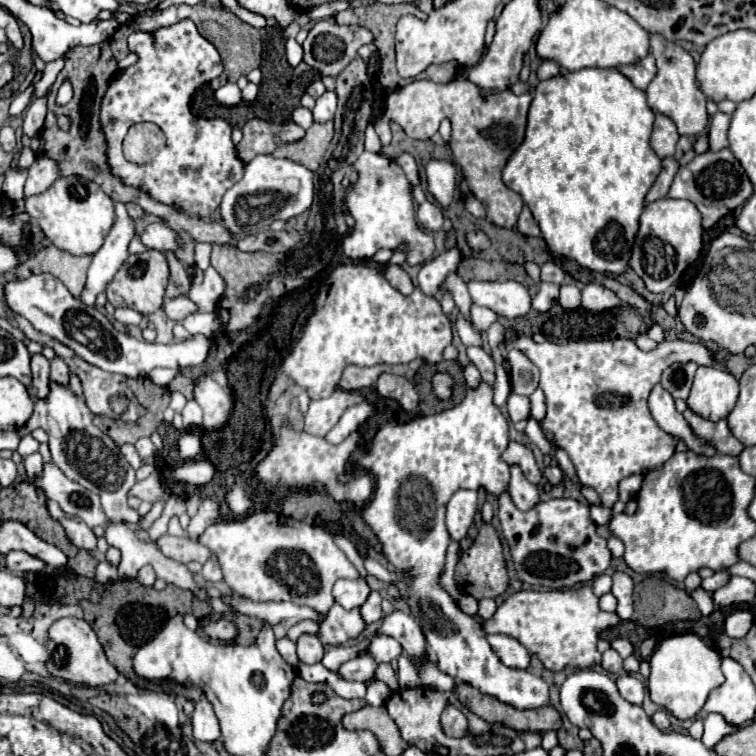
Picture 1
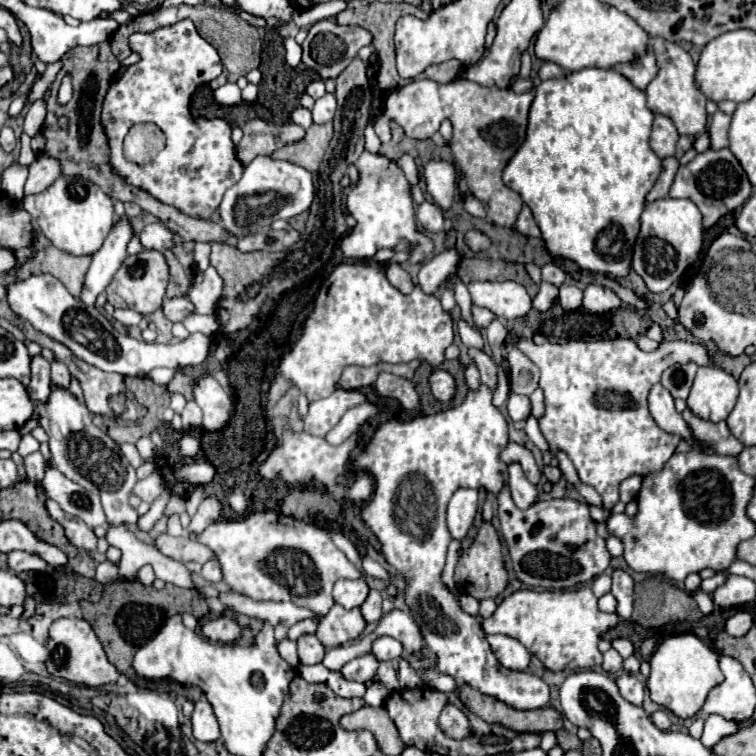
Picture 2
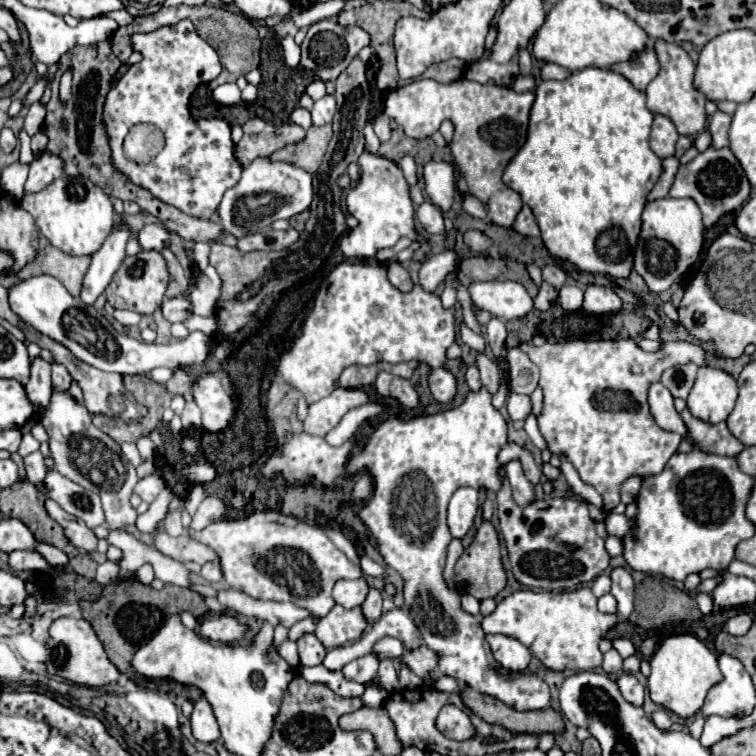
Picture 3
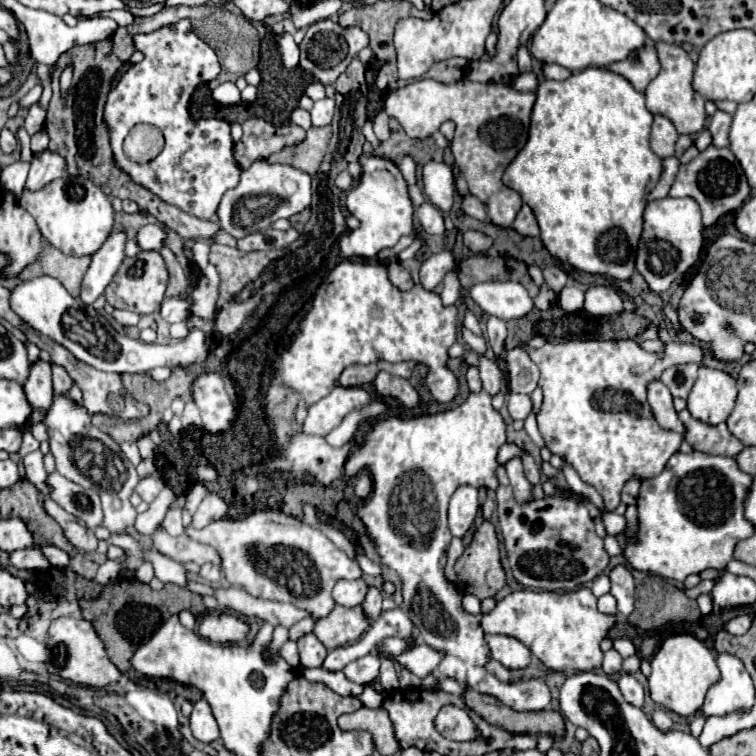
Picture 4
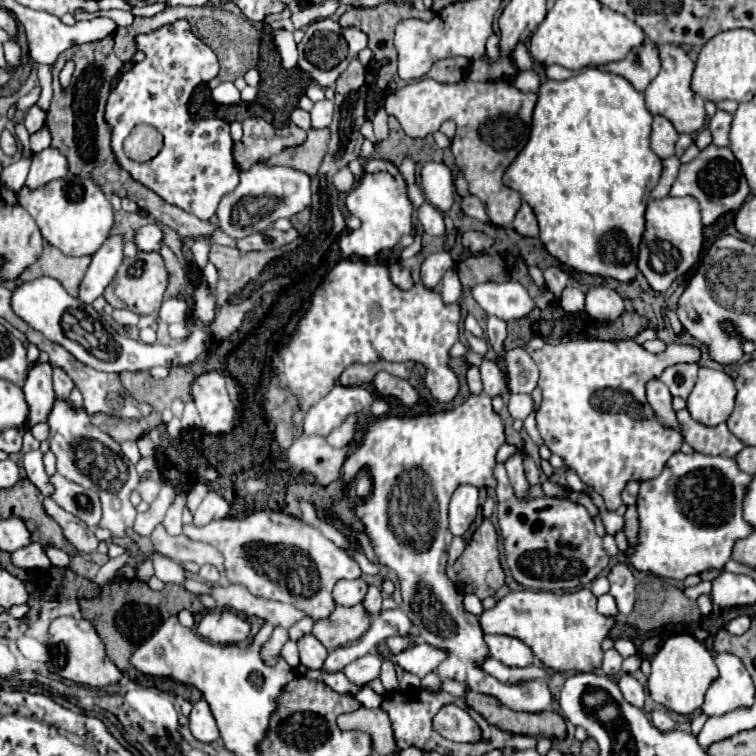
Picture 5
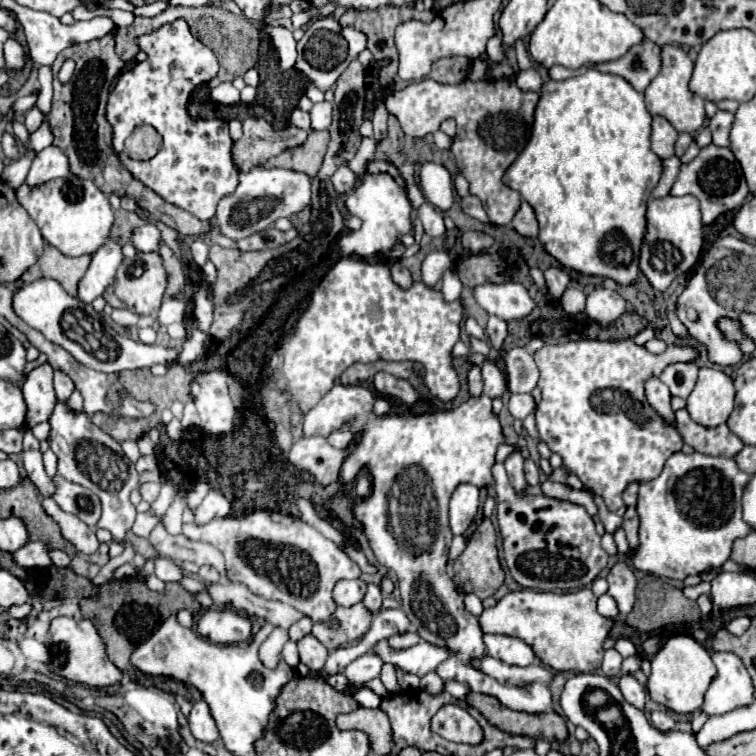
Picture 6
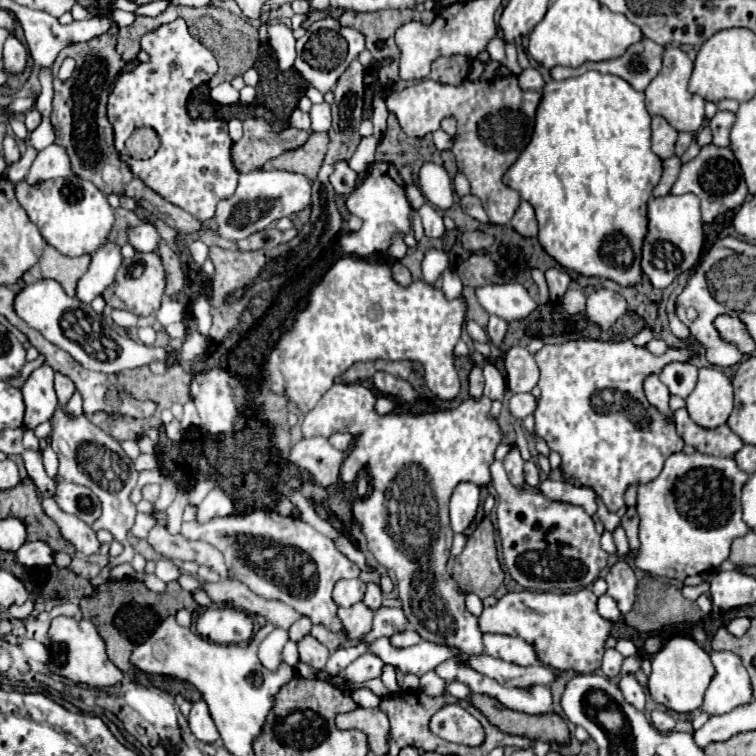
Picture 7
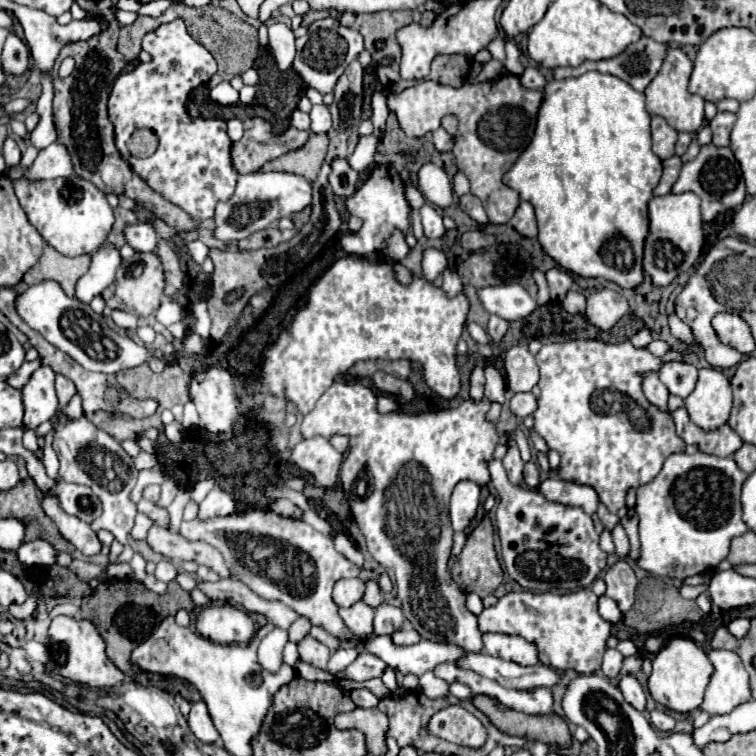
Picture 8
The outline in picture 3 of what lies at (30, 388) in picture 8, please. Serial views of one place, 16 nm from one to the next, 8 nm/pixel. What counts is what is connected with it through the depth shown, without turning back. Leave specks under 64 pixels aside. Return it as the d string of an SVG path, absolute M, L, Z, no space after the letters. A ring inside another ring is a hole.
M36 358L32 362L30 380L24 386L26 396L30 404L34 406L34 414L30 420L40 420L40 410L48 408L50 396L52 396L52 380L50 380L50 362L44 362L42 358Z

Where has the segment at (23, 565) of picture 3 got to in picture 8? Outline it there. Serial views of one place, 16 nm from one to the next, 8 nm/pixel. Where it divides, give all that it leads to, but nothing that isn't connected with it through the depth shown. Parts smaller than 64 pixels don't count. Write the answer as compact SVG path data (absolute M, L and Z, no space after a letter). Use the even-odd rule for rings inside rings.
M34 540L34 542L24 542L18 548L18 558L26 566L52 566L58 560L58 550L48 544L46 540Z

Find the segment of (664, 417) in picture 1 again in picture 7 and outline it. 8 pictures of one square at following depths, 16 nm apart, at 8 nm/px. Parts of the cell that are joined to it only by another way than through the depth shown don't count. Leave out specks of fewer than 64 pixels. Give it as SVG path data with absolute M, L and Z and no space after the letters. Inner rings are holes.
M656 374L644 378L644 394L646 394L648 402L650 402L652 406L656 406L662 414L672 416L672 410L670 410L670 406L668 406L670 392L668 392L668 388L658 380Z

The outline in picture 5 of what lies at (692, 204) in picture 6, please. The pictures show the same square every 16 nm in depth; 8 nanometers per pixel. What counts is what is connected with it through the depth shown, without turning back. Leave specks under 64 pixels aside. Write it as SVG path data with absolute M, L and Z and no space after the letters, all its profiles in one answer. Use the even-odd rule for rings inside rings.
M666 196L660 200L650 200L646 208L646 232L642 236L640 254L638 254L638 268L646 276L648 284L664 292L668 286L690 270L702 250L702 220L700 220L700 206L694 196Z

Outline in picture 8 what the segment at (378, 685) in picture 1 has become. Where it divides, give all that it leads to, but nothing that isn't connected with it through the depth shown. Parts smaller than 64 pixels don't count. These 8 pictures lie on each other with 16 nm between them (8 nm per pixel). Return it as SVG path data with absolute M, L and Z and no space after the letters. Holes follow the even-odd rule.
M360 688L360 690L352 690L350 692L350 698L352 702L358 706L358 708L374 708L378 704L378 698L366 690L366 688Z

